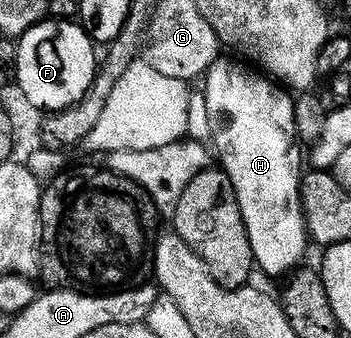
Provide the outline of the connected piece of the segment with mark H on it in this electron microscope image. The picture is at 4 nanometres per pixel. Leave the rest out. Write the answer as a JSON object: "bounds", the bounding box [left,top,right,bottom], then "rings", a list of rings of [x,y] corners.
{"bounds":[201,58,309,276],"rings":[[[216,58],[215,63],[201,78],[205,108],[209,108],[211,138],[215,142],[213,150],[216,155],[219,153],[218,165],[229,176],[235,189],[237,204],[245,220],[245,232],[249,236],[249,244],[255,257],[255,266],[267,274],[287,276],[302,263],[299,261],[302,260],[307,246],[309,247],[307,226],[303,222],[303,205],[299,199],[300,147],[295,134],[294,101],[280,83],[262,72],[256,72],[250,65],[231,58]]]}

